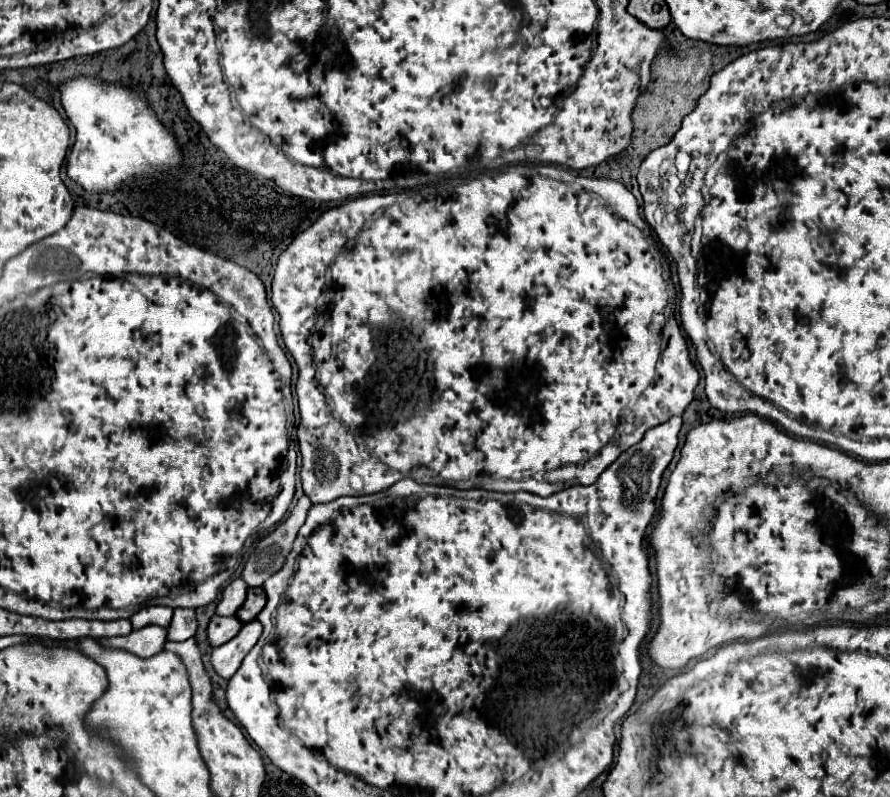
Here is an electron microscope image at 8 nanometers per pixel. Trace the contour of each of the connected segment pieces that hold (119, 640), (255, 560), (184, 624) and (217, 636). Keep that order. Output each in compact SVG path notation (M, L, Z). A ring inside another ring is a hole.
M148 625L138 631L132 631L126 637L106 637L98 639L98 643L106 649L122 649L138 657L152 657L162 651L166 643L166 629L158 625Z
M302 495L290 515L256 545L242 571L242 579L248 587L262 587L262 583L284 565L286 555L298 535L298 529L306 521L310 507L310 499Z
M176 607L172 623L168 627L168 641L184 641L196 633L196 611Z
M214 615L208 623L208 641L212 647L218 647L218 645L224 645L228 643L232 637L238 635L242 623L236 619L236 617L218 617Z

